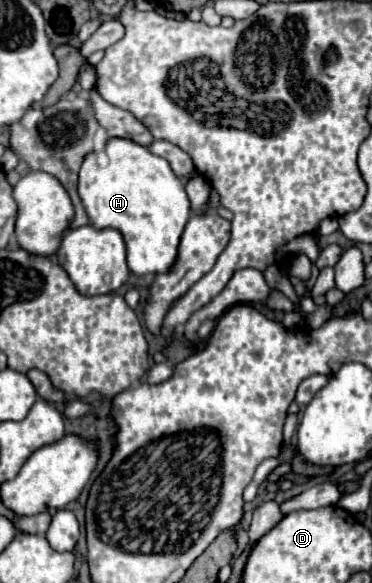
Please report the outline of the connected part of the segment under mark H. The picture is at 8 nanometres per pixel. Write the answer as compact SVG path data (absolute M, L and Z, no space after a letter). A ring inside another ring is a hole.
M112 138L112 140L108 140L104 154L86 156L86 160L80 168L78 194L82 198L90 224L96 230L114 228L122 234L122 238L126 242L126 250L128 250L128 268L132 274L146 276L146 274L166 274L172 270L176 256L178 256L180 236L190 218L190 200L186 196L184 184L172 172L170 164L164 158L152 154L148 148L144 148L132 140Z

